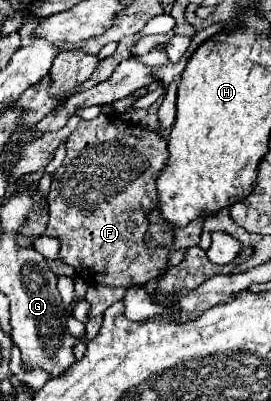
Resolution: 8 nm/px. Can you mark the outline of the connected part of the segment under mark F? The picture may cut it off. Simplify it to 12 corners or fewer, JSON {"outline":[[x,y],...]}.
{"outline":[[82,119],[44,235],[90,285],[142,287],[204,219],[148,249],[160,133]]}

